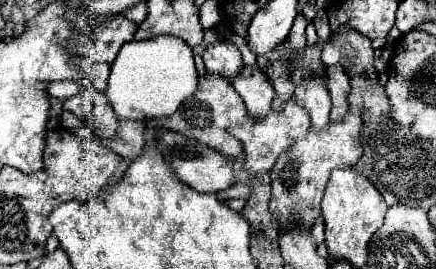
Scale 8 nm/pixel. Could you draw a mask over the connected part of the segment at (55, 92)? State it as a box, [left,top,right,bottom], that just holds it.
[48,82,84,100]

